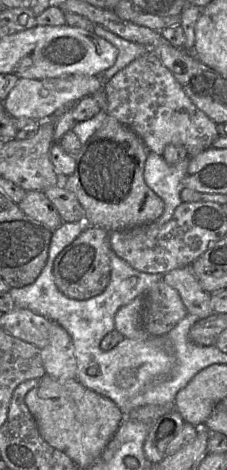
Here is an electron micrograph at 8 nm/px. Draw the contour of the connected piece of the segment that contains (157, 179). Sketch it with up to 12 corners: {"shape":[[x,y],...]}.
{"shape":[[150,152],[144,181],[165,204],[157,220],[168,222],[183,202],[180,192],[189,157],[168,165]]}

